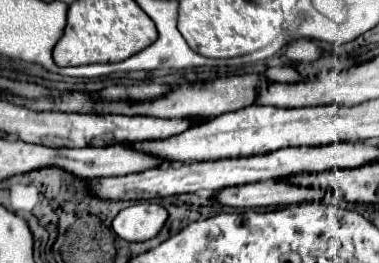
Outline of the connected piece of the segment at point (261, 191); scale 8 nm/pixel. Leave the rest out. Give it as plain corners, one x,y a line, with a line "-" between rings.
254,182
244,186
224,188
218,194
220,204
224,206
238,206
238,208
258,208
258,206
288,206
288,204
302,204
302,202
318,202
324,200
328,194
334,194
328,188
308,188
298,186
292,182

